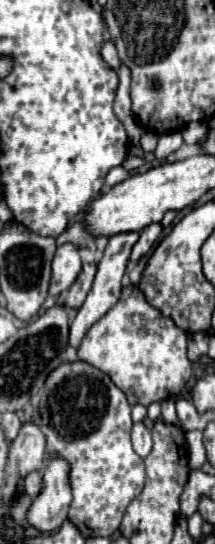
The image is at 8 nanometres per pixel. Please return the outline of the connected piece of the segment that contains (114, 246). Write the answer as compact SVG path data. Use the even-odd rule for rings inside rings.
M123 232L123 234L115 234L115 236L109 238L109 244L107 244L107 248L105 248L105 252L103 252L103 258L101 258L101 262L97 264L97 274L95 274L93 288L91 288L87 300L83 302L83 306L79 308L79 312L77 312L77 316L75 316L73 324L71 324L71 330L69 330L69 344L71 344L73 348L79 348L83 336L87 334L87 330L89 330L99 318L103 318L103 316L109 312L109 308L111 308L113 304L117 304L117 300L119 300L119 296L121 296L121 278L123 278L123 274L125 274L131 248L133 248L133 244L135 244L137 240L139 240L139 232Z

